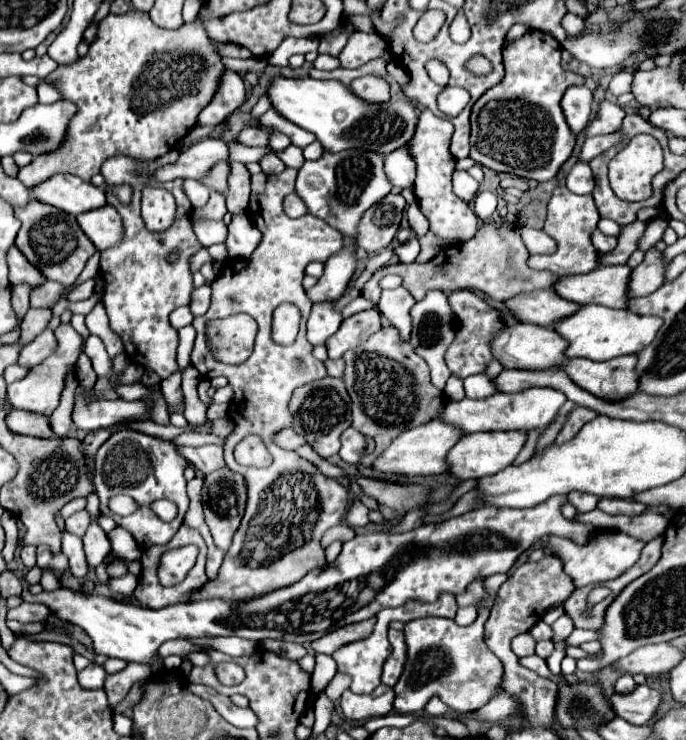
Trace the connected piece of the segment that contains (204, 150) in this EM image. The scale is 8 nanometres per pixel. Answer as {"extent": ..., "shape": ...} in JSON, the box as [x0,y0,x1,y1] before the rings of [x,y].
{"extent":[155,139,227,181],"shape":[[[205,139],[191,145],[187,151],[179,155],[179,159],[171,165],[165,165],[155,171],[157,181],[173,181],[173,179],[201,179],[207,169],[211,169],[217,161],[227,159],[227,145],[221,139]]]}

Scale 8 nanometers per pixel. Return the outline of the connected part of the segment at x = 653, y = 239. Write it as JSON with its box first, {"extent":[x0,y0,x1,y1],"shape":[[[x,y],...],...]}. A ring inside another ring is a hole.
{"extent":[637,215,669,251],"shape":[[[661,215],[661,217],[649,221],[645,233],[641,235],[641,239],[639,239],[639,243],[637,243],[637,249],[639,249],[639,251],[649,251],[657,241],[661,241],[661,235],[663,235],[663,231],[667,229],[667,223],[669,223],[667,215]]]}

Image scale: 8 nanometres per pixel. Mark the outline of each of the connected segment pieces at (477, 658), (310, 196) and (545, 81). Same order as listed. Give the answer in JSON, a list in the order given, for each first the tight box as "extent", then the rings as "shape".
[{"extent":[393,609,503,713],"shape":[[[479,609],[477,619],[467,627],[459,627],[453,619],[439,619],[439,617],[437,619],[435,617],[415,619],[405,625],[407,661],[405,661],[405,667],[403,667],[403,673],[397,681],[397,685],[393,687],[393,691],[395,691],[393,709],[397,713],[421,711],[433,695],[437,695],[445,705],[449,705],[449,709],[453,709],[457,713],[471,713],[475,709],[481,709],[485,703],[489,703],[497,695],[497,691],[503,687],[503,665],[501,665],[499,657],[495,657],[483,641],[483,623],[485,623],[487,615],[489,615],[489,611]]]},{"extent":[297,149,393,237],"shape":[[[349,149],[341,153],[325,151],[315,161],[305,161],[297,175],[297,195],[307,205],[309,213],[321,217],[333,229],[355,237],[357,221],[373,203],[381,201],[387,193],[391,193],[393,185],[385,175],[383,163],[385,157],[377,151]]]},{"extent":[471,29,585,181],"shape":[[[535,29],[527,31],[521,39],[511,41],[503,47],[503,65],[505,65],[503,81],[497,83],[493,89],[487,89],[471,109],[471,159],[475,159],[479,165],[489,167],[493,171],[511,173],[523,179],[549,181],[557,175],[561,165],[571,157],[575,149],[575,137],[563,117],[563,109],[559,103],[565,89],[569,85],[585,85],[585,77],[565,71],[561,67],[561,53],[553,51],[561,51],[561,43],[555,41],[553,35]]]}]

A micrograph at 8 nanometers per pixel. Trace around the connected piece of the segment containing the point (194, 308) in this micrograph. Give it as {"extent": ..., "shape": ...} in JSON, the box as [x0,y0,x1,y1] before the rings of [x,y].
{"extent":[191,287,211,317],"shape":[[[199,287],[193,291],[193,297],[191,297],[191,313],[197,317],[197,315],[203,315],[211,305],[211,287]]]}

